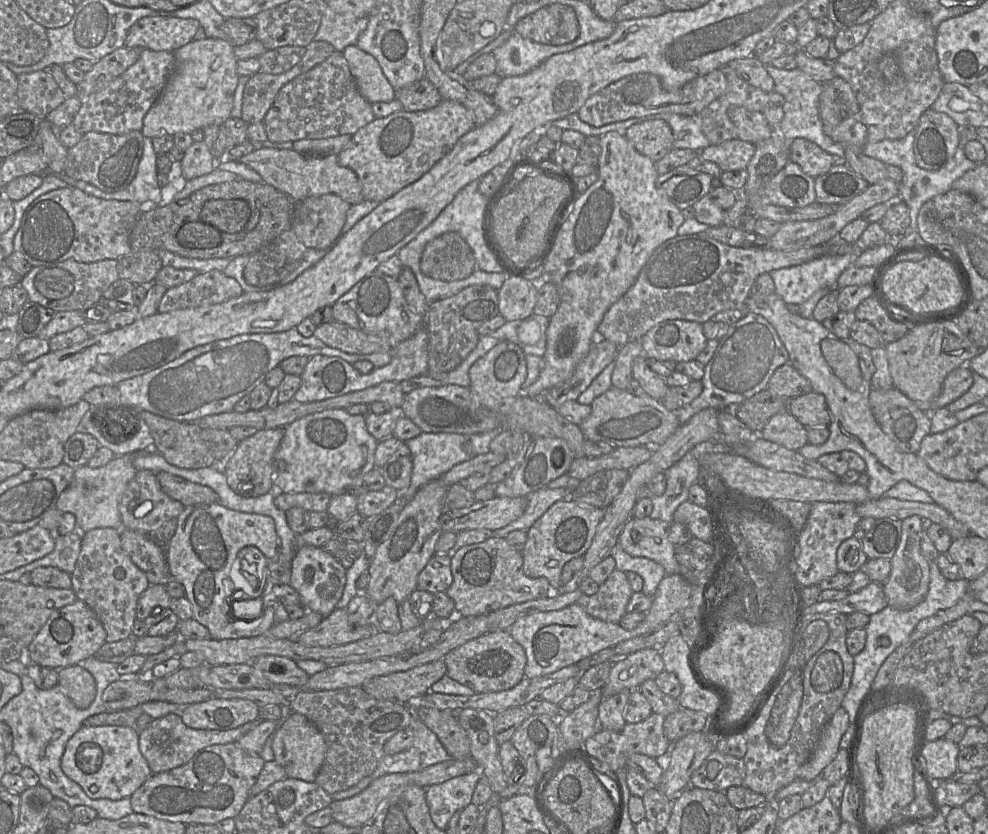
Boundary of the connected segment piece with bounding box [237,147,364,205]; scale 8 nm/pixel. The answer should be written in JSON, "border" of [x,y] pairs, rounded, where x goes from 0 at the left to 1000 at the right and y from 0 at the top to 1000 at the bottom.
{"border":[[[264,176],[240,192],[260,206],[268,219],[288,231],[298,242],[328,233],[339,233],[354,246],[368,240],[361,210],[357,204],[345,199],[340,186],[320,187],[304,185],[296,179]]]}

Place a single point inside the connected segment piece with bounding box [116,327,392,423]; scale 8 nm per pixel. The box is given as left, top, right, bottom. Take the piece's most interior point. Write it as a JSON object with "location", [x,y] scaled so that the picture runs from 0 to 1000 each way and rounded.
{"location":[213,454]}

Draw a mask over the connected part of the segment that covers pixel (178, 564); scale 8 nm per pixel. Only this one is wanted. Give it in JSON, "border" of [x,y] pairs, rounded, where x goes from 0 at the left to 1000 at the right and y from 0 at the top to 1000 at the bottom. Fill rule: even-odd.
{"border":[[[218,602],[189,607],[178,624],[177,640],[168,652],[168,671],[174,694],[187,705],[187,716],[194,727],[194,742],[207,751],[217,767],[268,760],[278,748],[276,724],[269,725],[259,741],[238,742],[234,739],[235,722],[241,707],[235,700],[234,683],[243,673],[242,661],[250,655],[261,657],[271,675],[280,674],[285,650],[276,621],[235,612]]]}

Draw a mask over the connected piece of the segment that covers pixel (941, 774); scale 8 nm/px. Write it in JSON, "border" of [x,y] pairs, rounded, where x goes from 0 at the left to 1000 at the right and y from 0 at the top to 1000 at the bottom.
{"border":[[[955,884],[939,888],[933,902],[939,929],[946,936],[964,933],[970,926],[971,899],[970,891]]]}

